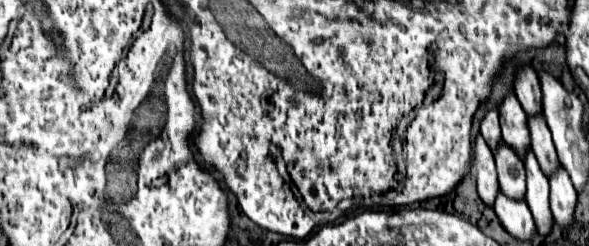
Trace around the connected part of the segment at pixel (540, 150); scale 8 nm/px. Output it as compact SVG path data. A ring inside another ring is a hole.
M542 114L528 116L528 130L530 130L530 148L534 150L538 162L542 164L544 174L550 174L550 170L554 170L554 162L558 162L558 158L556 158L550 130L548 130Z

